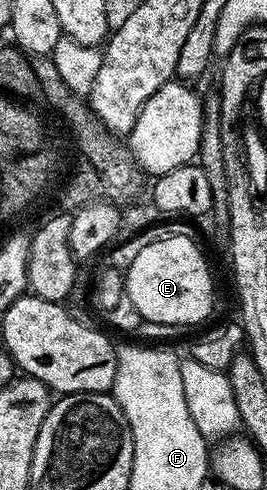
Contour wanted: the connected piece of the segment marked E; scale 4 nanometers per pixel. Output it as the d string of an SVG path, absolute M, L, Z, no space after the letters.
M166 236L163 240L153 242L149 246L145 246L145 250L141 250L141 254L137 254L137 258L133 258L133 262L126 265L127 272L127 288L125 294L132 300L133 306L136 307L139 314L147 324L199 324L202 320L207 320L211 316L211 307L215 304L215 284L211 281L211 268L207 265L207 260L203 257L203 252L194 244L191 236Z

